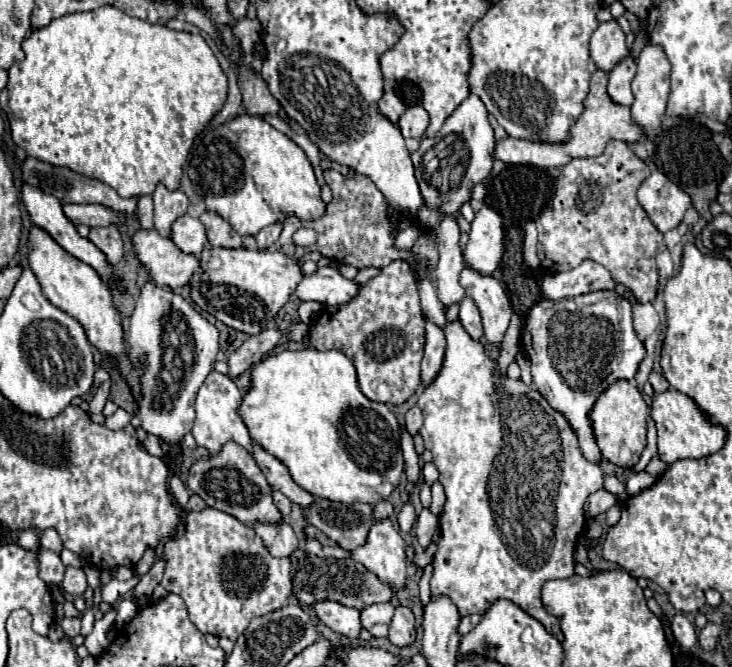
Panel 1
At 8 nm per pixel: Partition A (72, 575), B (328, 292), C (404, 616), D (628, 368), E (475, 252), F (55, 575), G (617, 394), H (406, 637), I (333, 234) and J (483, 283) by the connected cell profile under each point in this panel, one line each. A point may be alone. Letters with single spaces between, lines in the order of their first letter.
A
B
C H
D
E
F
G
I
J

